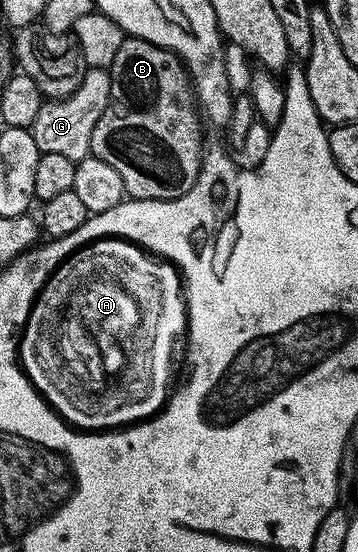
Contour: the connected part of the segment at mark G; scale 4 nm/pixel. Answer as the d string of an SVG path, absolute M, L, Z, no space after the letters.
M92 66L87 71L84 77L79 77L80 85L69 96L64 96L61 100L48 98L43 101L38 116L30 127L34 142L41 153L64 154L75 162L90 155L94 126L98 126L98 118L102 118L108 99L112 96L112 77L102 68Z

